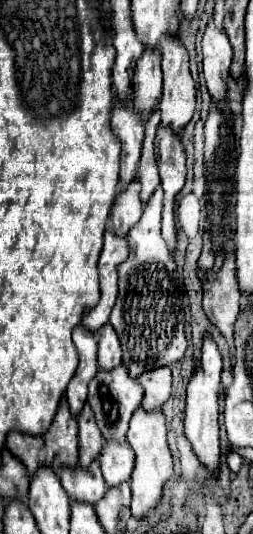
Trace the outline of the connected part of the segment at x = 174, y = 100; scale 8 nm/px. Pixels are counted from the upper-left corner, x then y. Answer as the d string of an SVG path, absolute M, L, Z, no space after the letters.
M164 35L158 41L158 49L162 51L162 73L164 73L164 87L162 87L162 99L160 99L160 113L162 121L170 125L176 133L192 119L194 109L196 109L196 89L192 75L188 71L188 51L182 45L182 41L174 35Z

